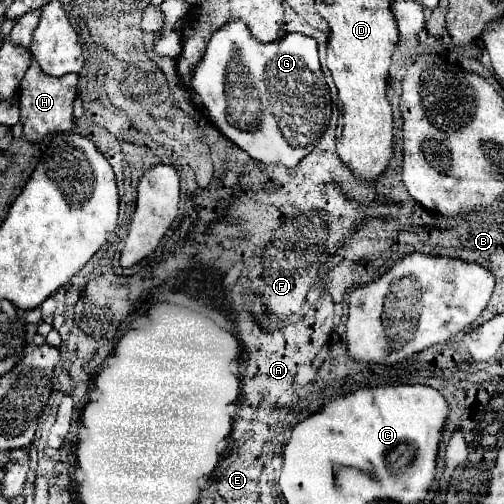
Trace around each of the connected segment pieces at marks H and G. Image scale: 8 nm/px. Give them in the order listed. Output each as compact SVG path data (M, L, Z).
M32 58L30 70L26 72L22 84L20 84L20 122L24 126L24 136L30 142L42 142L48 134L64 134L74 130L74 116L72 116L72 100L76 98L78 90L78 76L68 74L62 78L48 76L40 72L38 64Z
M230 20L214 32L200 62L192 68L190 86L214 126L248 156L264 164L284 164L294 168L316 148L330 122L330 90L320 70L316 40L298 32L286 34L276 42L262 44L252 38L243 20Z

